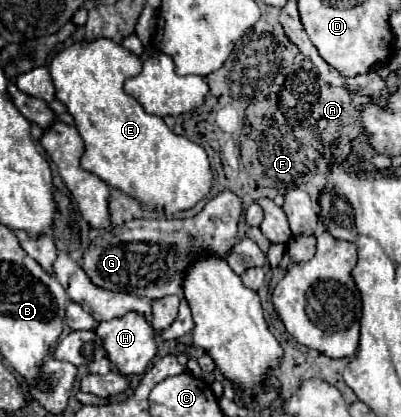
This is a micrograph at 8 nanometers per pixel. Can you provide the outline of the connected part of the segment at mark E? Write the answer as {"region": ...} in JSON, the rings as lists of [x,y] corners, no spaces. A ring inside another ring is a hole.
{"region":[[[93,38],[75,42],[63,48],[49,64],[49,74],[55,84],[55,96],[59,102],[65,104],[67,112],[75,120],[75,128],[79,130],[85,152],[81,156],[81,166],[93,174],[97,174],[105,184],[115,186],[135,198],[145,208],[161,208],[167,214],[193,208],[199,200],[209,194],[211,188],[211,172],[209,172],[209,158],[201,146],[187,140],[185,136],[177,136],[171,132],[163,118],[153,116],[143,110],[143,106],[123,90],[123,82],[131,76],[141,72],[141,58],[131,54],[119,42],[109,38]]]}

